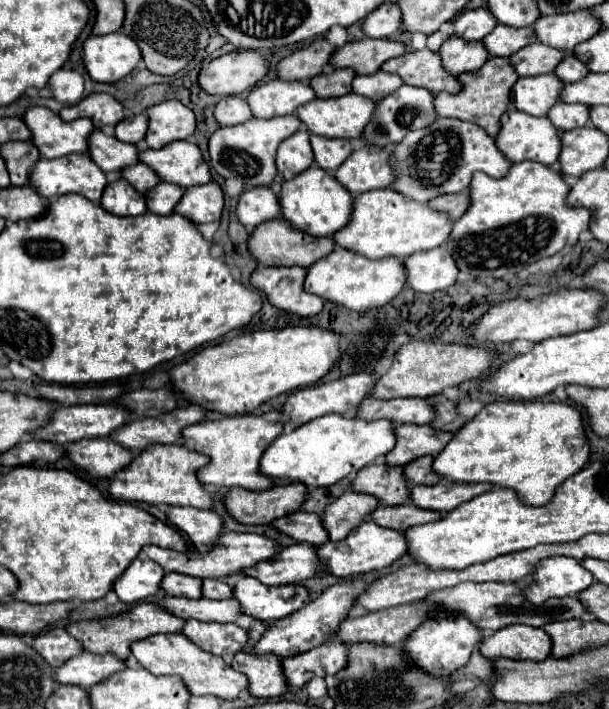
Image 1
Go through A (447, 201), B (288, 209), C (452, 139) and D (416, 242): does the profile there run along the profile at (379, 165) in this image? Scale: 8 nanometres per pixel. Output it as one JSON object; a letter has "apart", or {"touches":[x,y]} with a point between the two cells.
{"A":"apart","B":{"touches":[342,185]},"C":{"touches":[390,167]},"D":{"touches":[371,190]}}

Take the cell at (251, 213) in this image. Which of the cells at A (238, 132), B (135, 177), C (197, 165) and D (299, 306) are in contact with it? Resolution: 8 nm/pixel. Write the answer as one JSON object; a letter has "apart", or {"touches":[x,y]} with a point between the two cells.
{"A":{"touches":[257,186]},"B":"apart","C":"apart","D":"apart"}

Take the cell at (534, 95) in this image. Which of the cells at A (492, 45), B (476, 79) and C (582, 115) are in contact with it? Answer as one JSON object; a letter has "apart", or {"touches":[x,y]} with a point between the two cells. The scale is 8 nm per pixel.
{"A":"apart","B":{"touches":[511,91]},"C":{"touches":[551,106]}}

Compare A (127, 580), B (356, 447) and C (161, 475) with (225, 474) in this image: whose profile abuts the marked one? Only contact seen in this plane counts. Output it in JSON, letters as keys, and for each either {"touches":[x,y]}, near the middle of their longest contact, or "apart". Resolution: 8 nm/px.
{"A":"apart","B":{"touches":[262,455]},"C":{"touches":[202,467]}}

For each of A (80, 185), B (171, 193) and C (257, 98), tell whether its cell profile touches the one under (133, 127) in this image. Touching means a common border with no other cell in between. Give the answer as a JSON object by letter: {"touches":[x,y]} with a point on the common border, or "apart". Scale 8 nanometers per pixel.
{"A":"apart","B":"apart","C":"apart"}

